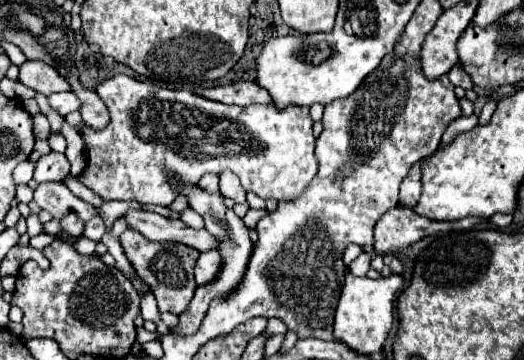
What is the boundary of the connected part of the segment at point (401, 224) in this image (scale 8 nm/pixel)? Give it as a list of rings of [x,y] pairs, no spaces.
[[[396,206],[378,220],[374,234],[374,250],[378,254],[398,252],[422,240],[424,236],[439,233],[438,224],[434,220],[424,220],[424,216],[416,216],[412,208]]]

